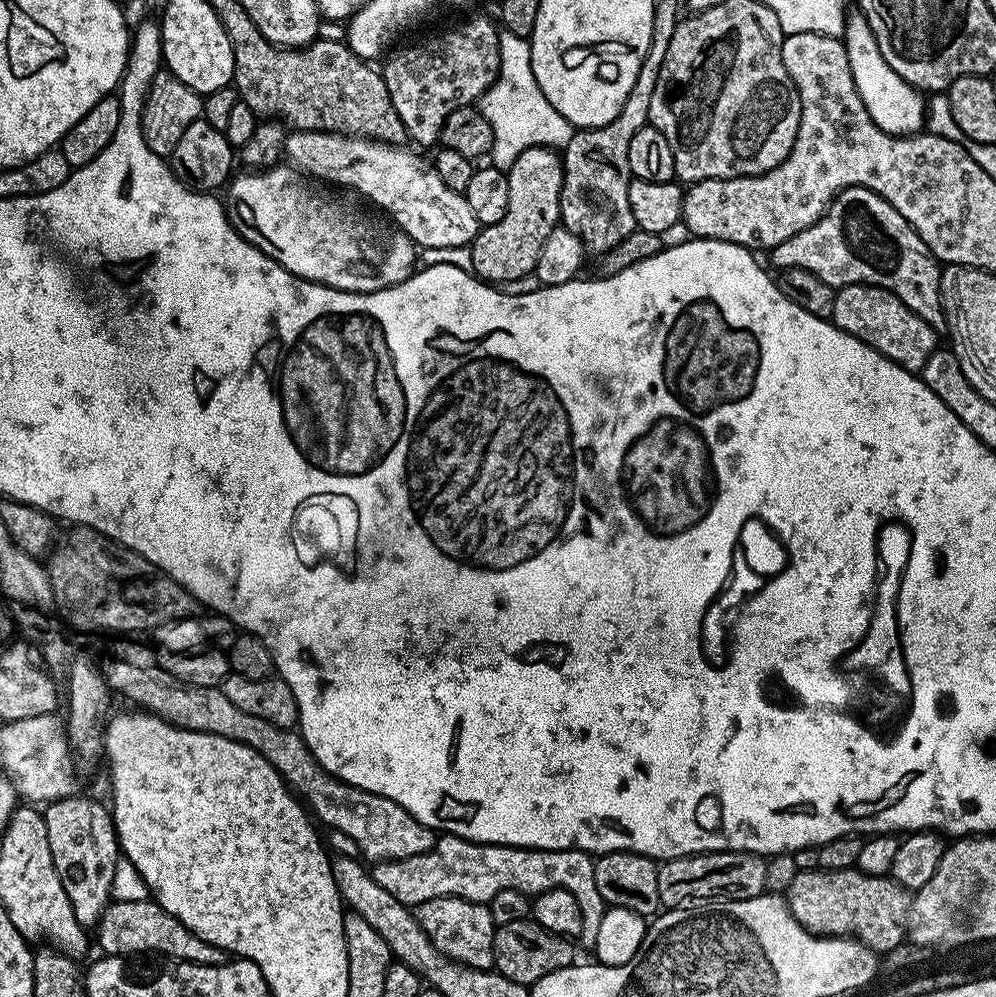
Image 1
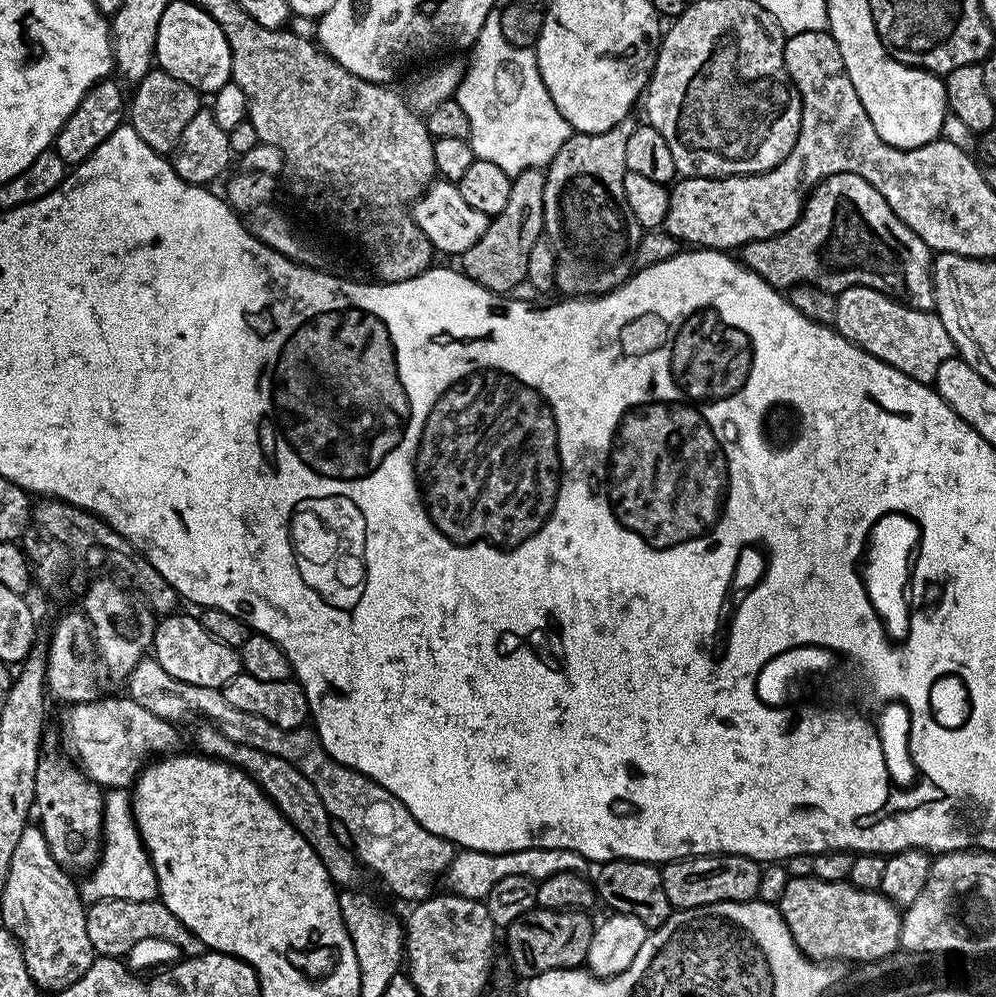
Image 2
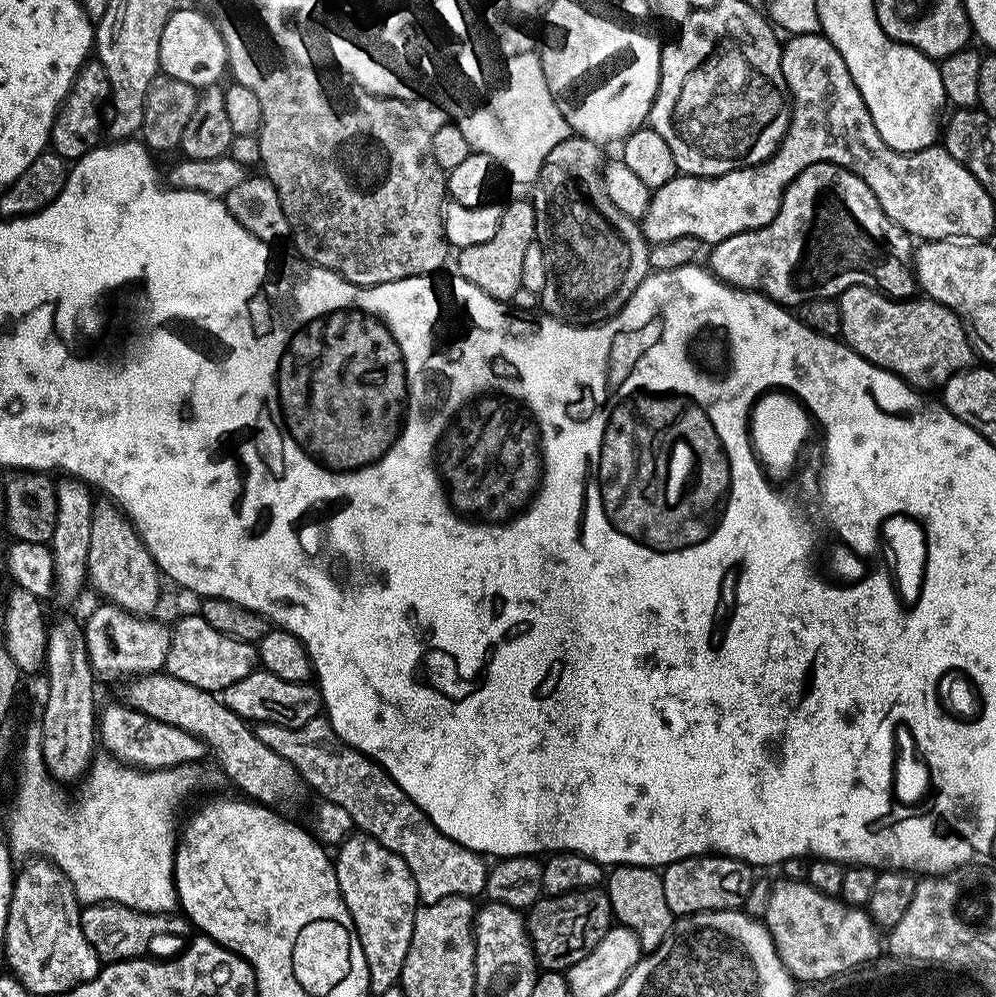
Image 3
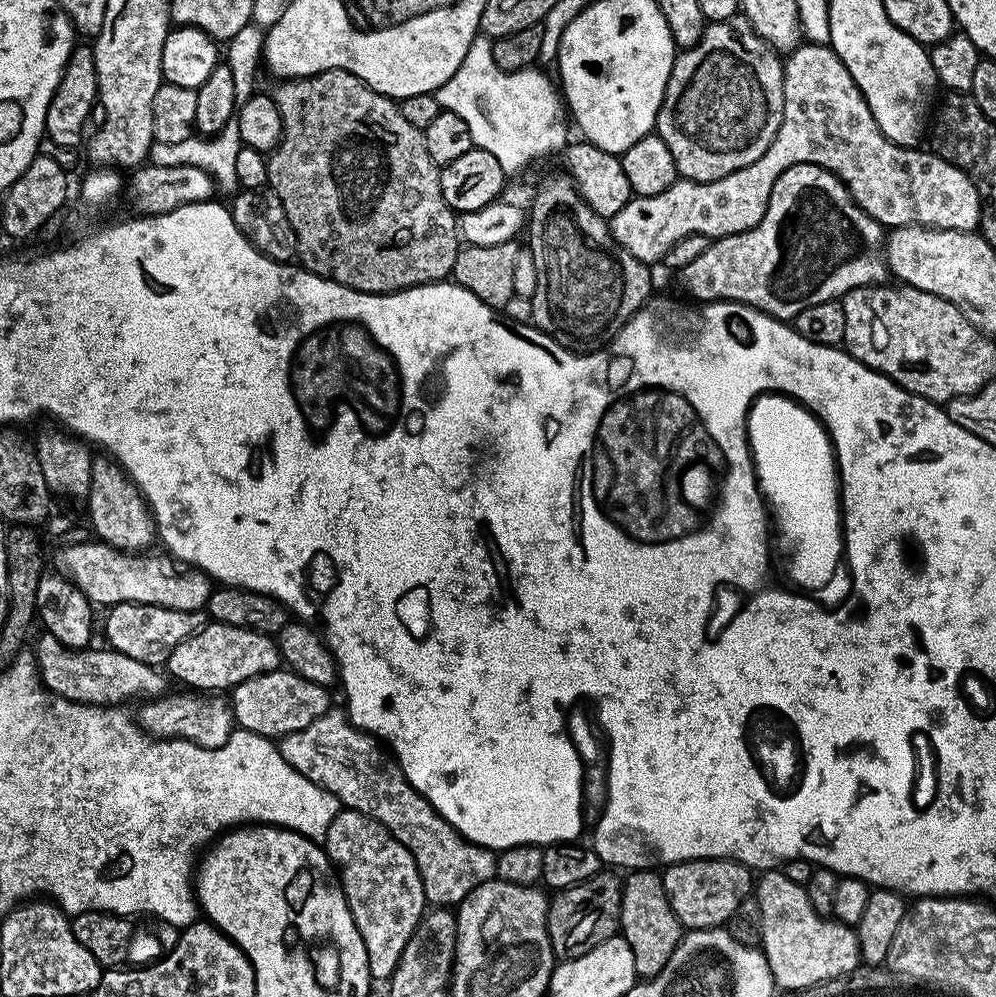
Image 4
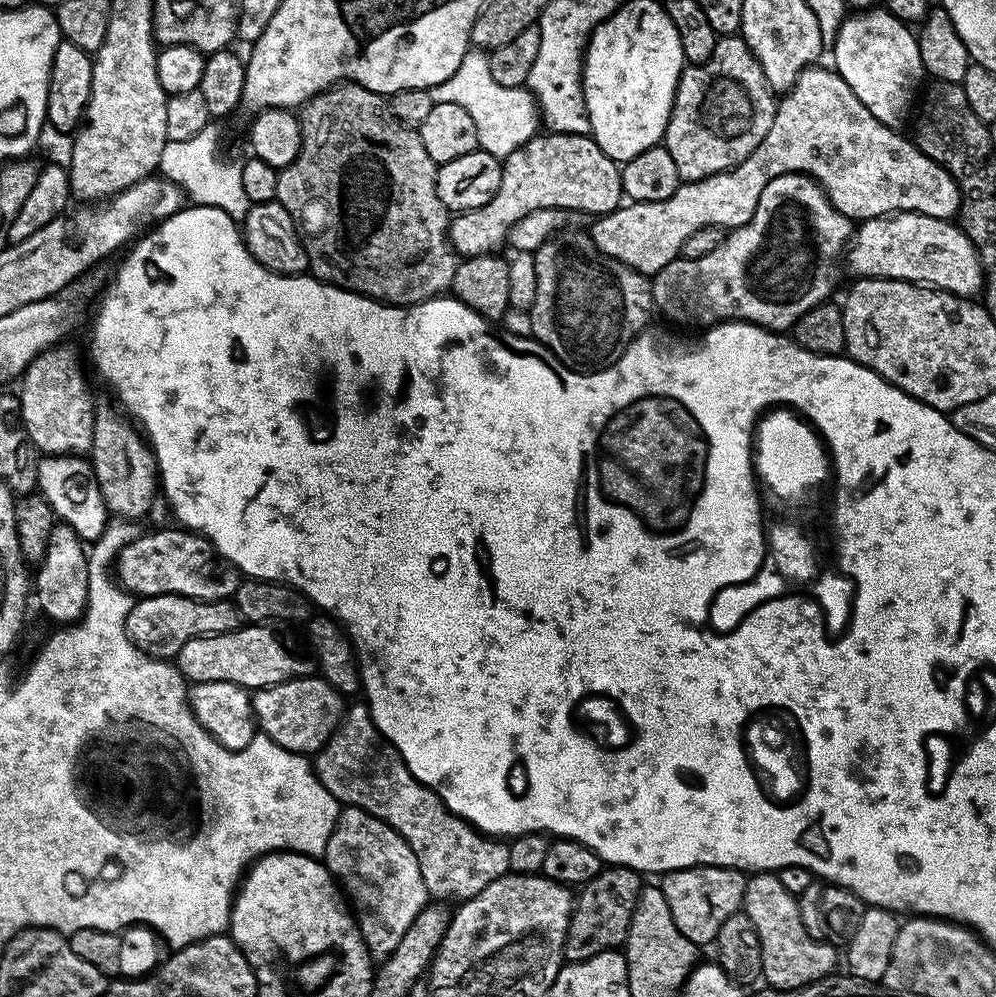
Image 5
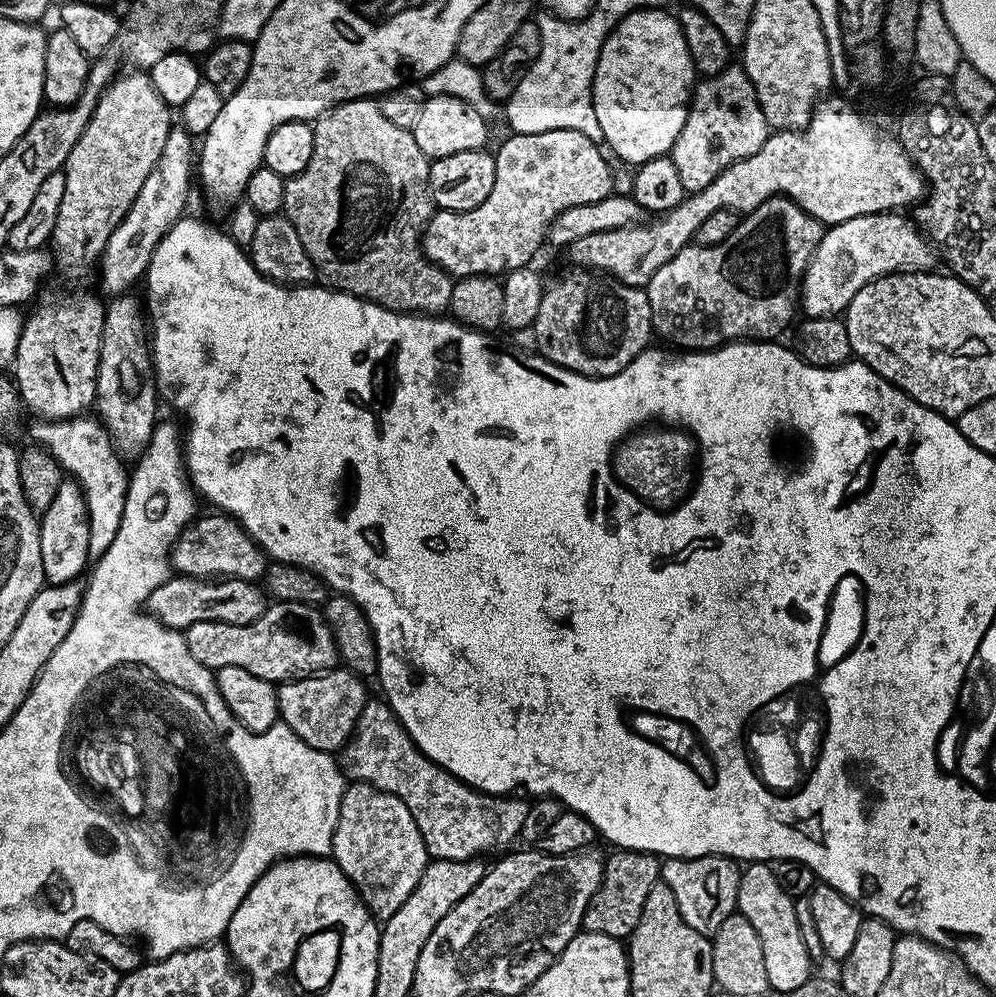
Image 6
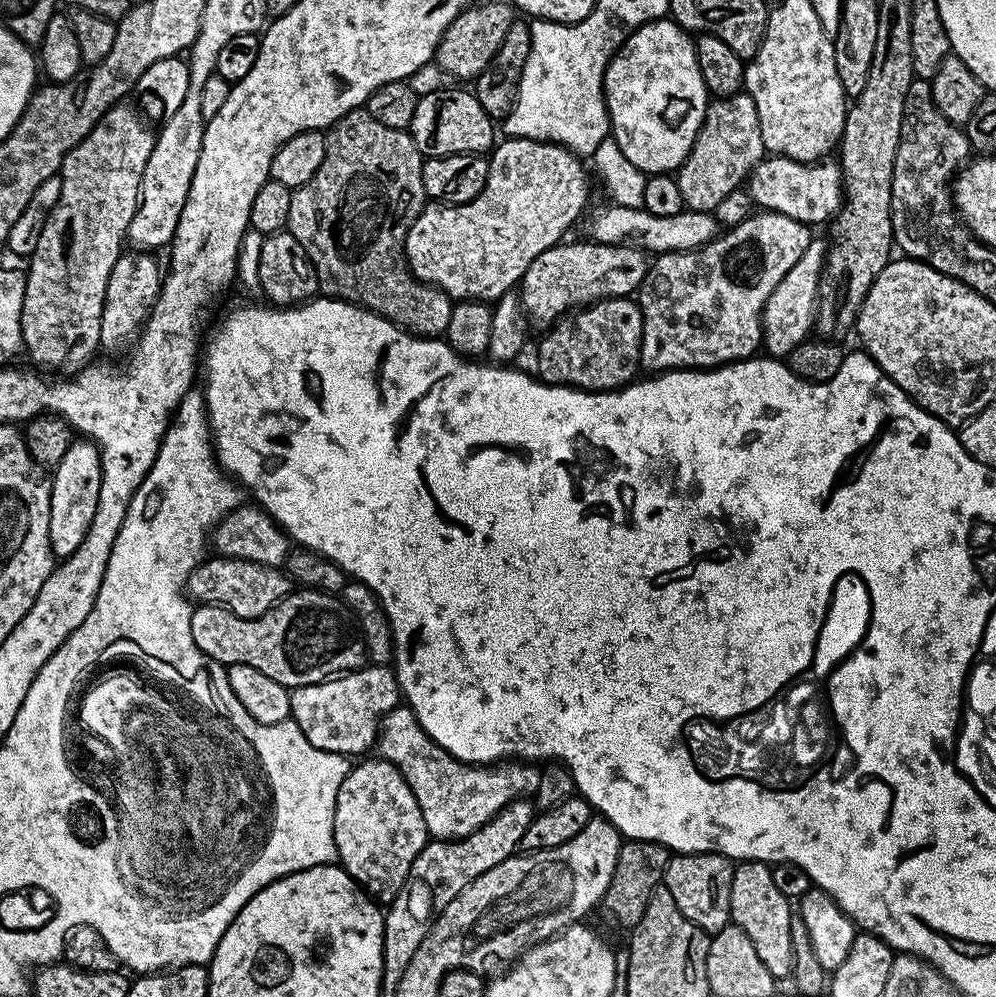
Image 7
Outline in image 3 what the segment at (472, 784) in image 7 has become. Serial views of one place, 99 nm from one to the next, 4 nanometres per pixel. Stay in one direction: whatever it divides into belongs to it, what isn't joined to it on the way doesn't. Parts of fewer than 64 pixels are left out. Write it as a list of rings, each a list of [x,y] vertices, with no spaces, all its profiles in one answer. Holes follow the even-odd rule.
[[[323,715],[314,717],[310,722],[303,724],[301,728],[287,728],[277,724],[257,724],[254,731],[258,742],[270,746],[274,754],[282,754],[294,770],[304,779],[305,784],[313,793],[316,792],[327,803],[342,806],[346,814],[350,814],[353,825],[363,835],[373,836],[382,846],[394,850],[410,866],[410,874],[416,883],[416,895],[423,903],[438,902],[438,898],[450,898],[451,896],[467,896],[476,898],[476,895],[485,891],[485,884],[489,871],[489,865],[484,865],[485,857],[481,853],[473,852],[471,848],[462,846],[456,840],[441,834],[430,822],[430,818],[406,795],[403,790],[387,776],[369,756],[364,756],[349,744],[343,744],[334,734],[330,722]]]

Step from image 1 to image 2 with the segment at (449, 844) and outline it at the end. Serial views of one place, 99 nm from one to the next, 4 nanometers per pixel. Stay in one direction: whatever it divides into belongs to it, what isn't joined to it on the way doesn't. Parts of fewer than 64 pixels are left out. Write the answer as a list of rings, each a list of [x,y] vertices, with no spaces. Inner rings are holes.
[[[473,848],[457,851],[452,865],[448,867],[446,879],[453,893],[465,896],[471,900],[484,900],[502,878],[521,875],[522,878],[534,881],[550,878],[550,874],[563,872],[580,872],[585,867],[586,861],[577,852],[565,848],[527,848],[513,852],[479,852]]]

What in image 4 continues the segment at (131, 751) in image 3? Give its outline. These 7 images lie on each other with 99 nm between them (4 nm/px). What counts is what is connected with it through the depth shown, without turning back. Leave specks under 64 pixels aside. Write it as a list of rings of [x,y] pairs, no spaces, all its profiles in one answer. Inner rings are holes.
[[[184,694],[188,696],[174,696],[169,698],[156,698],[141,710],[138,720],[141,725],[153,737],[163,738],[165,740],[189,740],[203,748],[223,748],[229,743],[228,740],[232,736],[232,728],[234,729],[234,721],[232,718],[232,710],[229,701],[220,694]]]

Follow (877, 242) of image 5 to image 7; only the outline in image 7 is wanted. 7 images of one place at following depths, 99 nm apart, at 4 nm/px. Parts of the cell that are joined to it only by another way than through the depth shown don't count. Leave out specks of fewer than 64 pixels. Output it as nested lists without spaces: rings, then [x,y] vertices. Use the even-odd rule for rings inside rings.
[[[813,238],[810,246],[806,246],[802,258],[798,258],[798,262],[794,262],[794,266],[786,270],[786,278],[782,278],[778,286],[774,286],[774,294],[770,294],[764,307],[762,321],[762,348],[763,351],[768,351],[765,353],[769,357],[786,358],[799,344],[809,339],[814,328],[820,291],[820,273],[824,271],[825,259],[825,241],[823,244],[820,238]]]

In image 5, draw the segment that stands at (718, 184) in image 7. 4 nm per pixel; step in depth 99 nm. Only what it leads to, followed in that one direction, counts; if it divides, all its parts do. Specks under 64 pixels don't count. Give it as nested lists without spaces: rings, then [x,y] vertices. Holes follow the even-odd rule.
[[[739,34],[720,36],[714,46],[714,54],[710,54],[706,62],[685,67],[681,74],[662,147],[670,154],[670,158],[674,158],[674,166],[678,166],[681,181],[705,180],[707,176],[719,172],[731,172],[746,158],[750,158],[758,142],[770,134],[777,107],[777,97],[766,82],[766,74],[762,74],[758,58],[754,58],[746,46],[744,37]]]

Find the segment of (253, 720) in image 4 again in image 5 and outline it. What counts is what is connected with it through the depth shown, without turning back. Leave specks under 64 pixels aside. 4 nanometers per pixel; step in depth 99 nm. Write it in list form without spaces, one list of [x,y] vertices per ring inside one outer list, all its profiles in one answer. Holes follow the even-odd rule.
[[[305,674],[283,680],[280,684],[257,688],[251,693],[251,698],[252,714],[259,731],[272,743],[301,754],[319,749],[335,732],[340,717],[346,711],[345,697],[316,674]]]

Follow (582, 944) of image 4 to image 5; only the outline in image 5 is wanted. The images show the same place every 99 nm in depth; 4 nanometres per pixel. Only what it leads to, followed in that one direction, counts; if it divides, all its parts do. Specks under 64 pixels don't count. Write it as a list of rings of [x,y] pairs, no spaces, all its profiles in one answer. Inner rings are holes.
[[[625,866],[601,867],[600,872],[587,881],[575,897],[568,923],[568,940],[576,944],[596,944],[592,946],[619,945],[627,937],[641,887],[642,876],[636,869]]]

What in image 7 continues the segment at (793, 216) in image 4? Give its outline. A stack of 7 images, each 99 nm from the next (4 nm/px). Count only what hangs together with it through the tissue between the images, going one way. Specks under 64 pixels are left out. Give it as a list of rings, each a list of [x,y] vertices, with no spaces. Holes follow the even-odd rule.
[[[767,210],[749,215],[724,233],[701,248],[689,252],[661,252],[651,261],[648,273],[638,289],[638,303],[644,323],[640,368],[646,370],[645,373],[707,370],[755,357],[762,344],[766,302],[770,294],[774,294],[774,286],[786,278],[786,270],[790,270],[790,266],[802,258],[806,246],[810,246],[814,238],[813,229],[809,225],[781,212]]]

